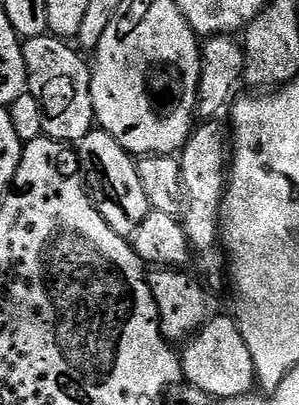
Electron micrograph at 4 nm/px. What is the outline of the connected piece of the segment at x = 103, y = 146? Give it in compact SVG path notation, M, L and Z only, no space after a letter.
M101 128L90 130L88 136L77 143L76 153L91 202L119 236L129 239L151 212L148 196L144 196L144 184L140 184L135 159L109 132Z

